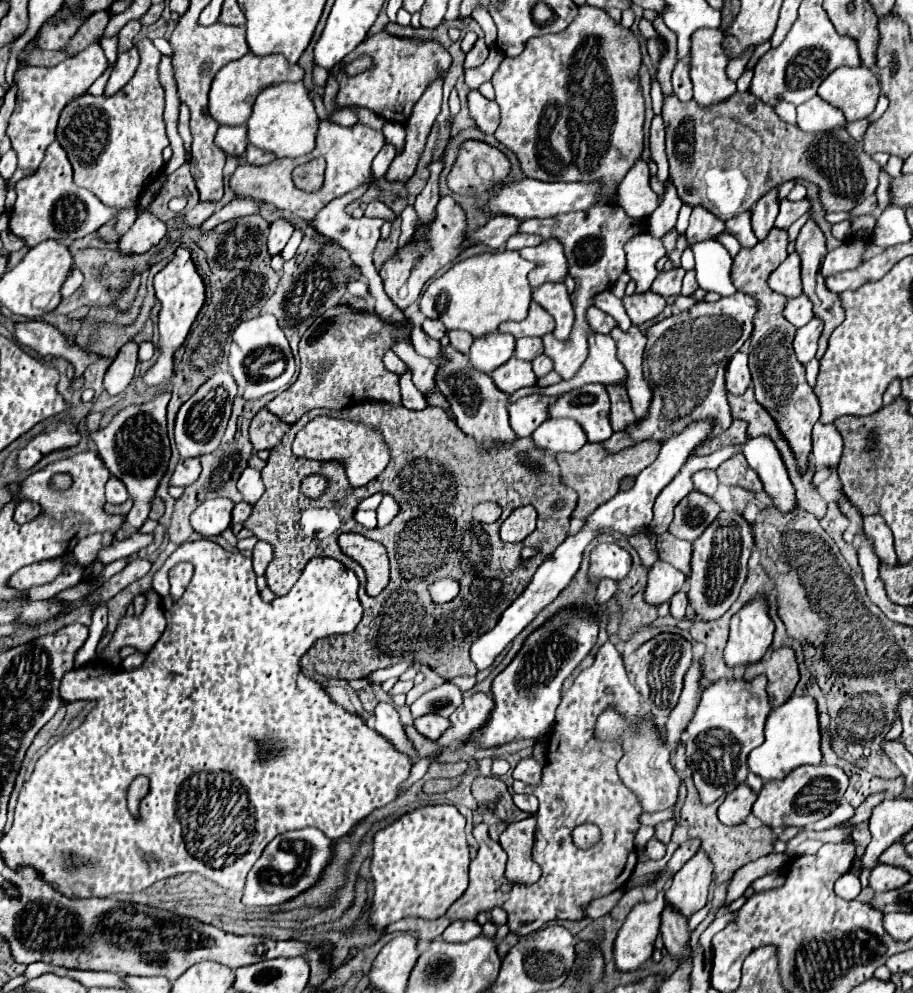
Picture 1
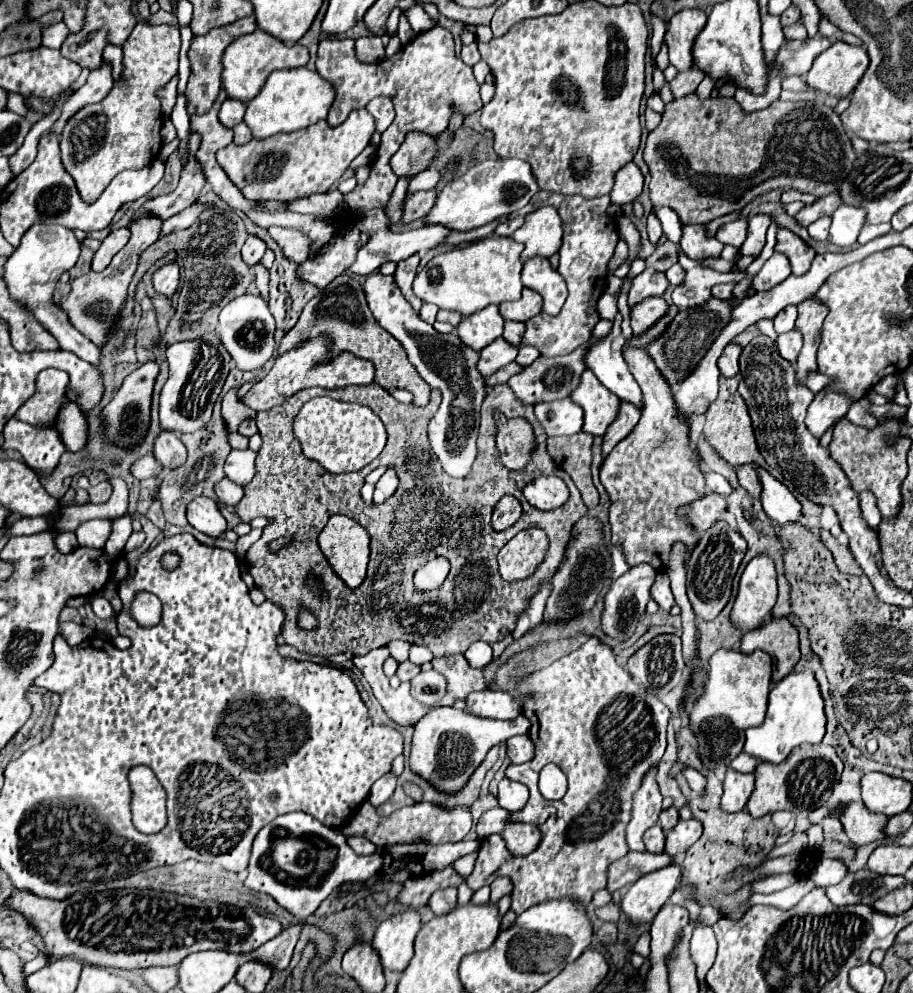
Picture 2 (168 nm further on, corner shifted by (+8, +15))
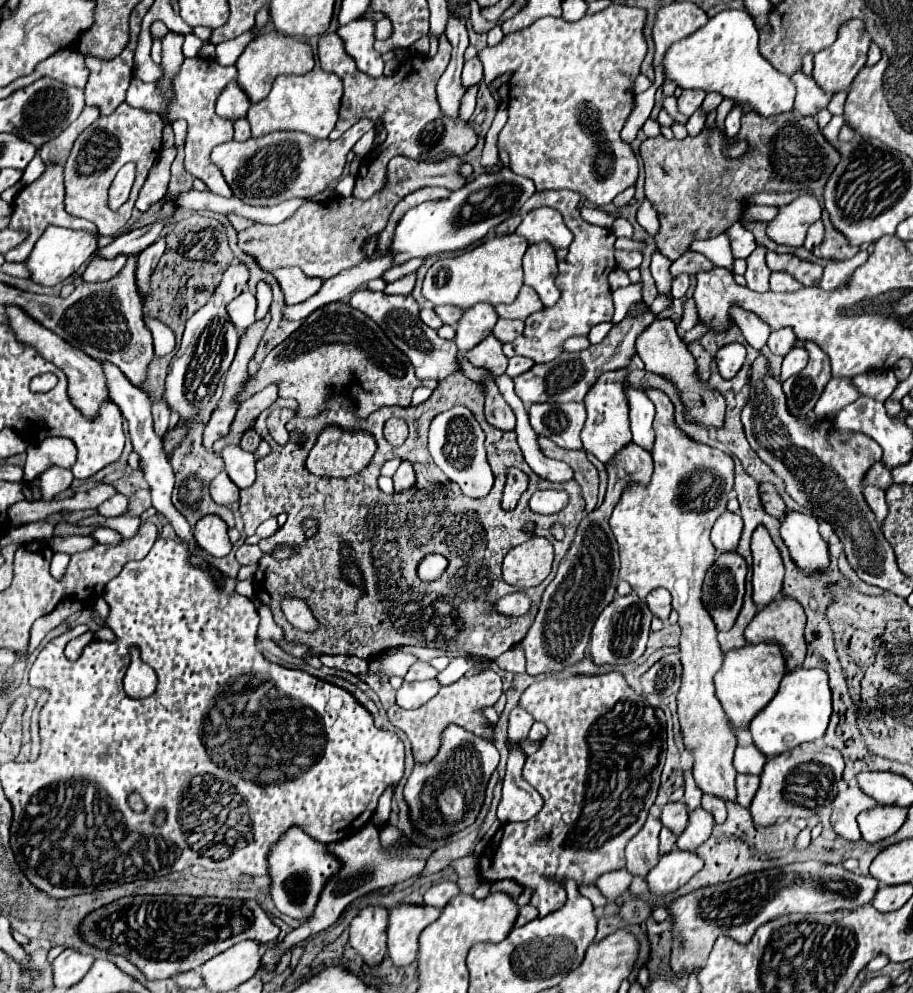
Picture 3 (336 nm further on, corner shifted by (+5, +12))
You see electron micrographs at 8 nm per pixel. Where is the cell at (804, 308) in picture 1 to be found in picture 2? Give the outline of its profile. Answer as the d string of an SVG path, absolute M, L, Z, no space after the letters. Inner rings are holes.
M790 305L788 309L782 309L782 311L774 317L774 331L776 331L778 335L792 331L796 317L798 317L798 311L796 311L794 305Z

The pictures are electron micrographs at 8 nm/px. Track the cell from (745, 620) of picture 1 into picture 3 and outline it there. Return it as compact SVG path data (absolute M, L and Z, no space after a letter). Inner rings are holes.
M757 528L751 538L753 552L753 602L761 610L771 604L783 590L783 562L781 554L775 548L769 532L765 528Z

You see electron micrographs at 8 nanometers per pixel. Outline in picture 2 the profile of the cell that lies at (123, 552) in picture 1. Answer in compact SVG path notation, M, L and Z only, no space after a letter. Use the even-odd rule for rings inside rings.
M92 519L84 525L80 525L80 529L76 529L78 545L82 545L82 547L102 549L108 535L110 535L110 521L104 521L104 519Z

